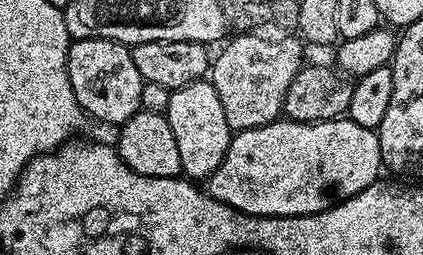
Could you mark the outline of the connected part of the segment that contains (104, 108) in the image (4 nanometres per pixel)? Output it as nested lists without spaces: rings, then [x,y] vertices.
[[[77,38],[68,47],[68,75],[70,84],[74,88],[74,96],[78,100],[80,109],[85,115],[97,118],[100,124],[122,124],[130,120],[140,109],[144,77],[138,72],[132,59],[132,51],[120,42],[105,38]]]

